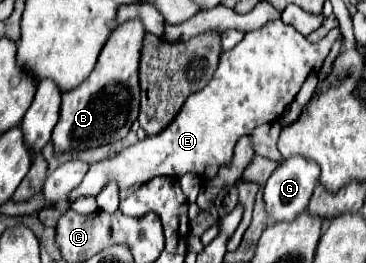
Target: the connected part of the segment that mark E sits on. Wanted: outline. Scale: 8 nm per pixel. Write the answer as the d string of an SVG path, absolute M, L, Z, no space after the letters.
M281 18L269 21L258 30L246 32L244 38L232 50L222 52L220 64L218 64L212 80L200 92L188 96L182 110L178 112L178 116L166 130L162 130L160 134L156 134L152 138L136 142L130 148L124 148L114 158L106 158L106 160L92 164L86 178L82 180L82 184L70 194L70 200L76 200L78 196L96 196L108 178L114 178L120 184L120 190L126 190L132 184L144 184L154 176L178 176L180 178L186 172L194 172L206 180L212 180L212 176L216 176L220 166L232 162L232 152L234 152L234 146L240 140L240 136L250 134L252 128L256 128L260 124L278 120L282 116L282 112L286 110L286 106L296 98L308 72L312 68L320 70L332 44L342 38L340 28L332 28L328 32L328 36L322 38L318 44L310 44L296 28L285 24Z

